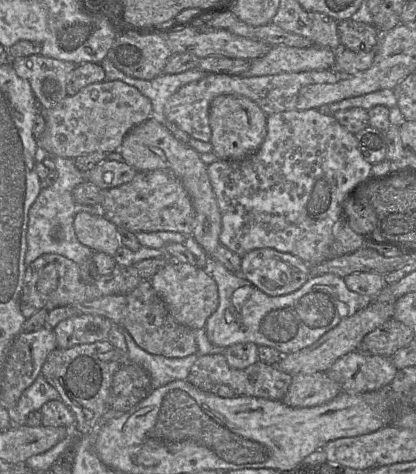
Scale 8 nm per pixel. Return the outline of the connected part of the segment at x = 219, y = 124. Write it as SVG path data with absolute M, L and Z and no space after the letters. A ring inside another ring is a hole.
M239 95L215 97L209 107L212 151L222 160L239 160L256 152L266 136L267 115L252 100Z

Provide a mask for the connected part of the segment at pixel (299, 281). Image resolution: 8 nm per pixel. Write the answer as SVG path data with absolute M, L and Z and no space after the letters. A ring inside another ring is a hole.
M273 248L255 249L241 256L240 274L269 296L290 294L312 276L308 264Z

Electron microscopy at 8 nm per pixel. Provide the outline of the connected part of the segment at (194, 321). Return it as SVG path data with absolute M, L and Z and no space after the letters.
M170 261L150 280L158 296L166 304L173 318L180 324L199 330L219 305L218 287L212 276L204 269L185 263Z

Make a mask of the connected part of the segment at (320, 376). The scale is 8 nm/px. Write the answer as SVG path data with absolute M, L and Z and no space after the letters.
M327 372L299 373L292 376L283 403L292 408L323 405L341 393L341 386Z

